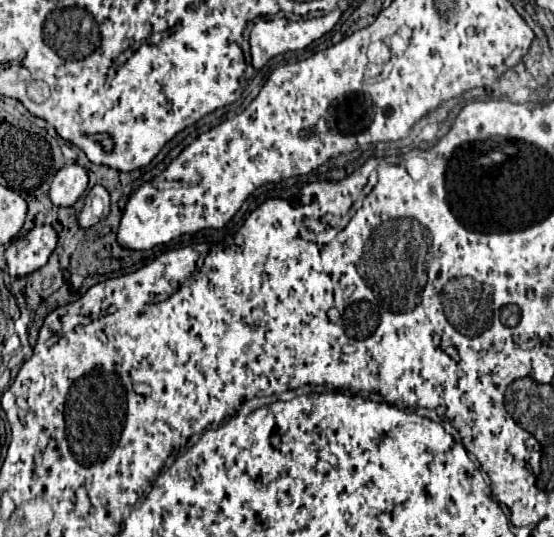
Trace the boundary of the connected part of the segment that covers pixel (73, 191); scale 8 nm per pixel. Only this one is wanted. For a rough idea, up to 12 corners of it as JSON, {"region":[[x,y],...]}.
{"region":[[68,165],[54,175],[50,199],[72,207],[88,187],[88,173]]}

